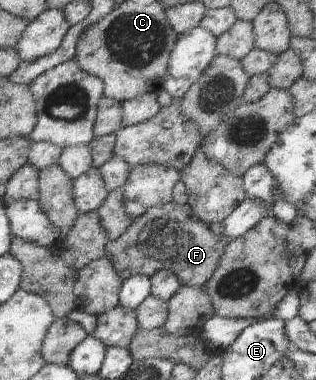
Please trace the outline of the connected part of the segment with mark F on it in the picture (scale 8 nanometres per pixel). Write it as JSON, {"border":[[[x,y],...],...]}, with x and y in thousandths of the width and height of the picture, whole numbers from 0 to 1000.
{"border":[[[544,526],[519,542],[475,547],[449,568],[421,576],[411,595],[367,632],[335,639],[332,674],[345,676],[354,700],[389,734],[424,724],[481,729],[519,708],[557,724],[573,750],[646,755],[677,721],[709,650],[725,637],[728,626],[709,621],[699,587],[658,589],[636,582],[611,563],[595,537],[576,539]]]}

